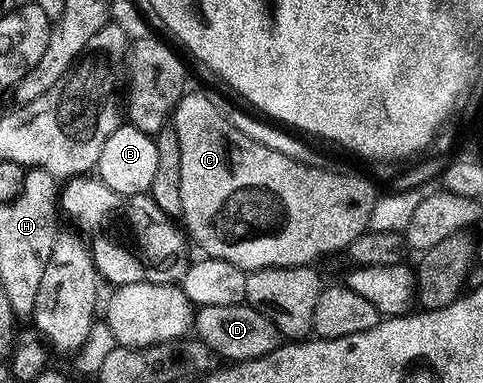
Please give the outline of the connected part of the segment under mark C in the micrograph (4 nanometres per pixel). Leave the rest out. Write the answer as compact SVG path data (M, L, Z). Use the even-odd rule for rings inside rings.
M185 93L184 99L176 105L170 126L176 131L178 148L182 156L180 187L182 188L182 221L185 226L183 229L189 239L192 237L205 250L203 253L207 257L221 258L245 272L271 266L310 266L319 263L319 258L324 258L327 254L336 254L339 250L347 251L355 238L366 233L378 197L378 190L372 187L370 179L363 178L360 174L343 174L340 170L323 170L320 166L307 166L304 162L295 162L290 155L283 154L282 151L275 150L274 147L267 146L266 143L259 142L248 134L243 134L206 95L192 93Z

